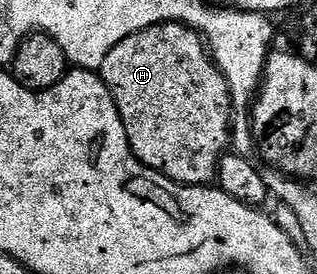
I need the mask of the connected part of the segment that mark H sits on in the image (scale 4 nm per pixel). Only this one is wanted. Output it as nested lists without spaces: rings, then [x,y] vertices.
[[[156,24],[147,30],[139,30],[139,34],[131,34],[131,38],[123,38],[123,42],[119,42],[119,46],[115,46],[115,50],[111,50],[111,54],[107,54],[107,58],[103,58],[99,75],[103,78],[107,90],[111,90],[111,98],[115,98],[115,106],[119,110],[119,118],[123,118],[123,130],[127,130],[127,142],[131,146],[131,150],[138,162],[145,165],[146,168],[171,178],[177,184],[209,186],[216,181],[219,162],[222,156],[226,155],[231,148],[229,123],[233,113],[233,99],[229,93],[227,78],[217,69],[217,63],[209,55],[209,49],[202,33],[189,28],[185,24]]]

